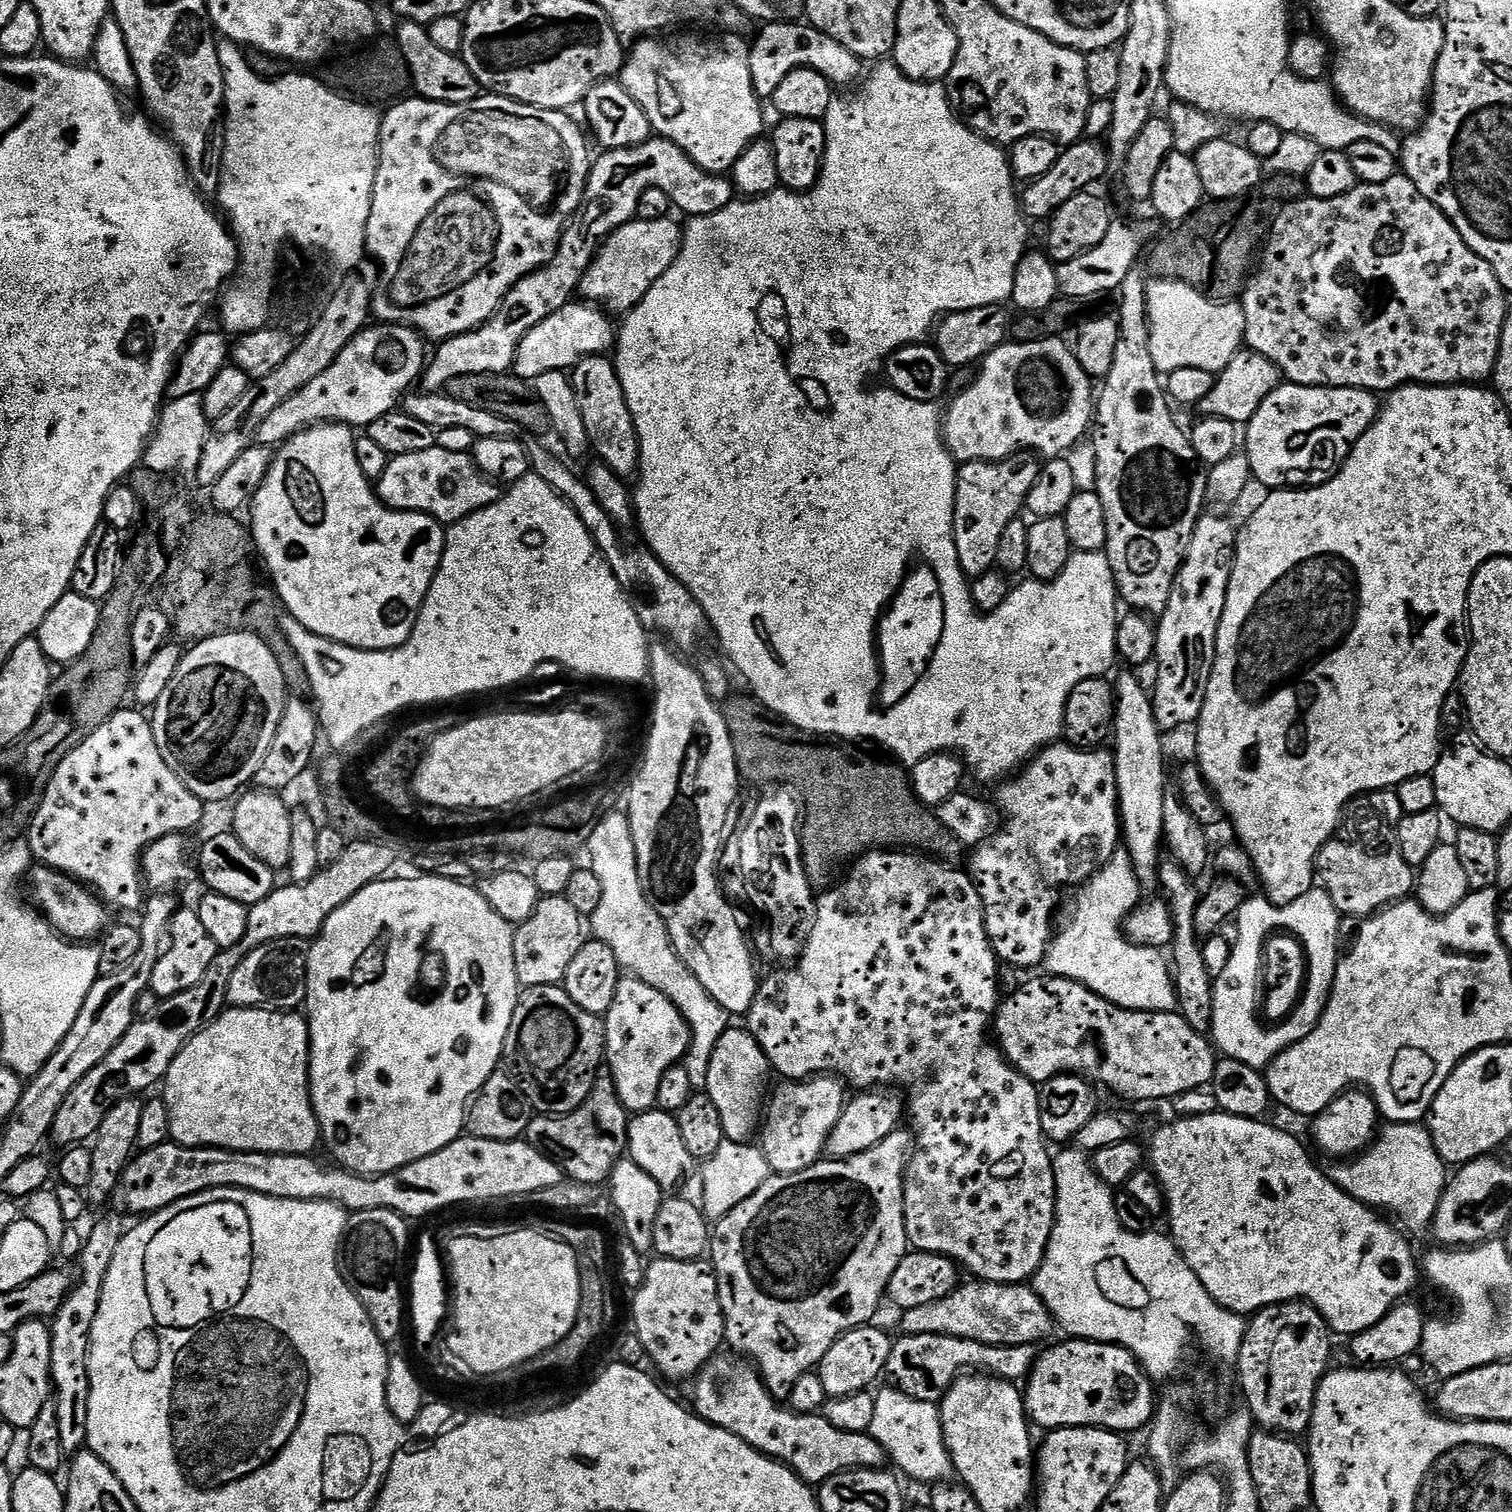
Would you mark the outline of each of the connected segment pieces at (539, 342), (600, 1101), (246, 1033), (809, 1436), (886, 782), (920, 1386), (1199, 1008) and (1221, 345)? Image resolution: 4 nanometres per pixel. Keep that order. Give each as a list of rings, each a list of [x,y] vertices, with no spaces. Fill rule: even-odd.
[[[570,302],[562,306],[562,310],[550,314],[550,318],[542,318],[542,322],[538,322],[538,326],[534,326],[534,330],[530,330],[526,338],[522,338],[511,367],[517,381],[534,382],[538,374],[571,370],[587,356],[607,353],[613,347],[613,317],[591,302],[576,303]]]
[[[604,1070],[597,1075],[590,1098],[586,1098],[578,1110],[561,1116],[533,1115],[526,1140],[549,1156],[567,1179],[600,1186],[603,1180],[605,1183],[611,1177],[616,1163],[625,1159],[629,1151],[629,1121],[630,1114],[618,1098],[612,1074]]]
[[[233,1008],[220,1013],[215,1020],[204,1025],[203,1030],[191,1040],[174,1058],[168,1075],[162,1081],[162,1099],[170,1110],[171,1139],[187,1148],[229,1148],[243,1152],[265,1152],[266,1154],[290,1154],[306,1156],[315,1153],[321,1143],[320,1123],[314,1114],[312,1095],[308,1089],[308,1022],[303,1015],[292,1010],[270,1008]]]
[[[717,1354],[704,1363],[703,1368],[696,1373],[691,1381],[692,1404],[697,1416],[706,1420],[715,1428],[724,1428],[730,1434],[742,1438],[742,1442],[751,1448],[757,1448],[765,1456],[780,1461],[787,1468],[791,1468],[808,1484],[819,1486],[825,1484],[843,1472],[852,1472],[856,1468],[883,1469],[889,1463],[890,1457],[885,1448],[868,1432],[847,1432],[838,1430],[838,1426],[830,1426],[830,1422],[823,1414],[797,1414],[768,1392],[764,1379],[756,1369],[756,1365],[736,1354]]]
[[[751,694],[735,696],[723,705],[722,711],[730,730],[730,742],[734,746],[736,769],[747,783],[749,780],[752,784],[787,786],[798,797],[802,805],[800,857],[804,863],[806,878],[813,889],[831,888],[846,866],[859,860],[865,852],[873,850],[919,850],[939,858],[949,866],[963,865],[963,860],[965,863],[965,845],[954,834],[950,834],[946,826],[942,826],[939,815],[933,809],[927,808],[916,797],[916,791],[912,789],[912,777],[899,763],[871,756],[864,749],[867,747],[859,743],[825,738],[802,730],[790,721],[780,719]]]
[[[901,1335],[893,1341],[884,1372],[890,1378],[889,1383],[897,1390],[918,1401],[936,1404],[943,1400],[961,1372],[972,1369],[987,1370],[991,1375],[1009,1382],[1020,1382],[1031,1372],[1037,1355],[1037,1347],[1030,1344],[1004,1348],[992,1347],[970,1339],[960,1339],[957,1336]]]
[[[1168,858],[1160,865],[1160,888],[1166,897],[1166,903],[1172,911],[1172,921],[1176,929],[1170,945],[1170,964],[1174,969],[1176,986],[1176,1008],[1194,1030],[1208,1034],[1212,1031],[1214,1018],[1214,976],[1208,973],[1208,964],[1204,961],[1204,952],[1200,949],[1201,937],[1196,935],[1194,926],[1194,910],[1198,910],[1198,902],[1202,895],[1201,889],[1196,889],[1197,881],[1188,875],[1188,871],[1178,866],[1176,861]]]
[[[1153,279],[1148,286],[1150,358],[1162,374],[1194,366],[1219,374],[1244,344],[1244,311],[1236,302],[1217,302],[1176,280]]]

